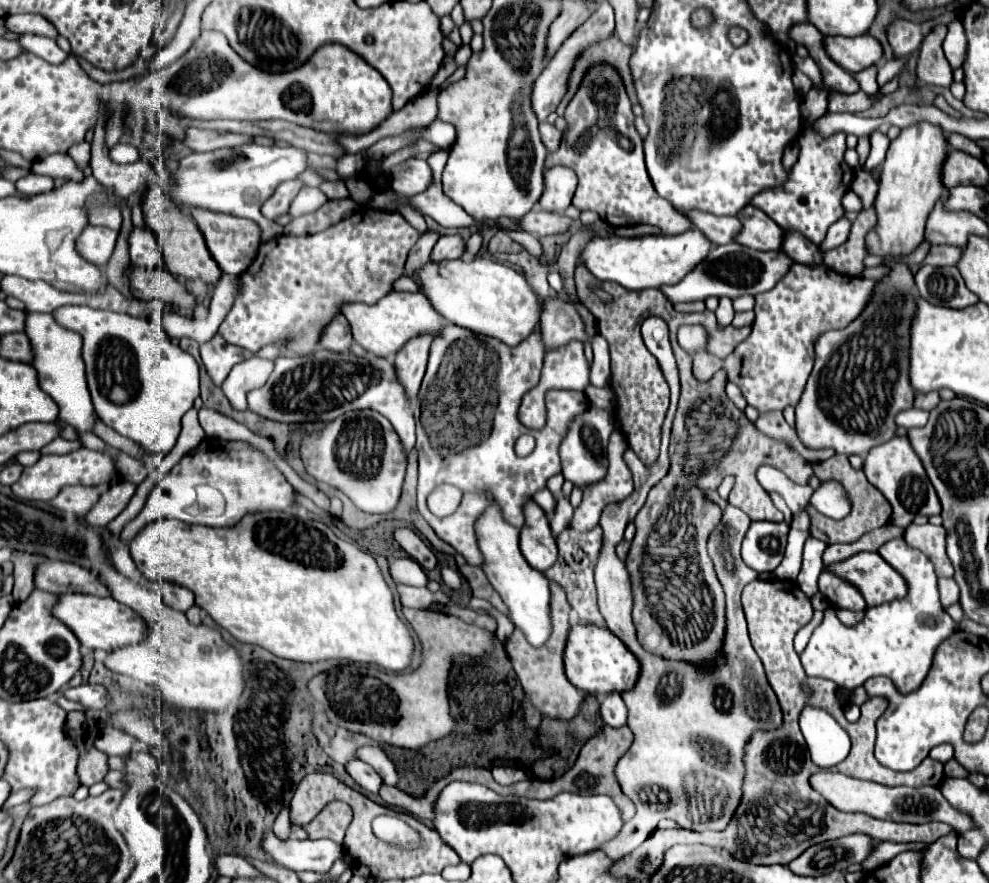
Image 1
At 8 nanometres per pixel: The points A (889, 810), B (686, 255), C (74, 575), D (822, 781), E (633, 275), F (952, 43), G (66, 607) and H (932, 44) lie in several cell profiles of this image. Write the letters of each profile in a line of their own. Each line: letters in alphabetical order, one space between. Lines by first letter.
A D
B E
C
F
G
H

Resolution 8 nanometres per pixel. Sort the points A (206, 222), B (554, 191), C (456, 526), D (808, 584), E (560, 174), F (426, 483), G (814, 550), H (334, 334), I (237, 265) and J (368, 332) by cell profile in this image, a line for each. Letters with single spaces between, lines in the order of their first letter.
A I
B E
C F
D G
H
J

